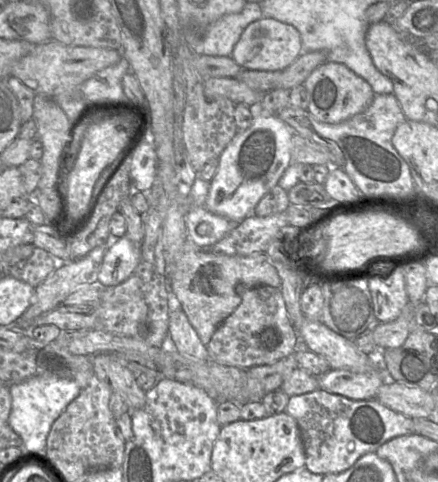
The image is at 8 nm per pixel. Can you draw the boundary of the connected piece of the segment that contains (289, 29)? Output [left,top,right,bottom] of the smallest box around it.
[231,18,301,71]

